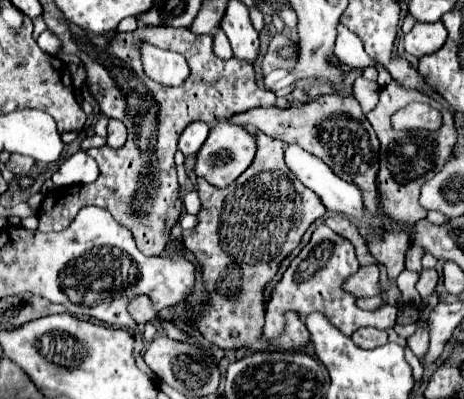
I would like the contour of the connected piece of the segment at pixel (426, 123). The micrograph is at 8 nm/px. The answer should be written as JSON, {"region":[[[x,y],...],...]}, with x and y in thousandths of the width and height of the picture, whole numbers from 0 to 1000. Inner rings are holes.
{"region":[[[890,258],[847,288],[851,323],[946,323],[950,288],[916,258]]]}

